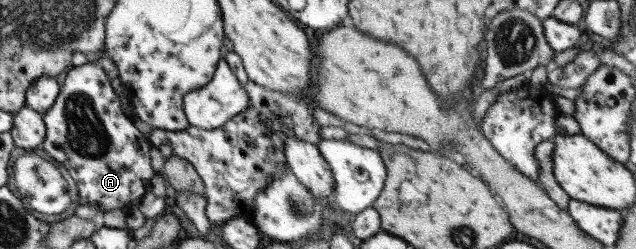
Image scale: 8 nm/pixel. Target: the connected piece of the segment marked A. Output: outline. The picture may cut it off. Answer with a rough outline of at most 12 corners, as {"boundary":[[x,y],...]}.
{"boundary":[[97,63],[70,67],[43,151],[101,212],[136,204],[152,144]]}

